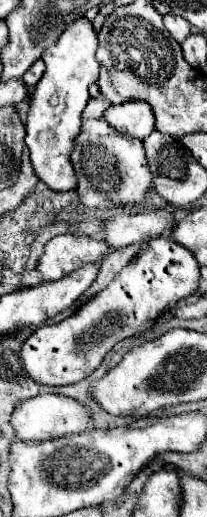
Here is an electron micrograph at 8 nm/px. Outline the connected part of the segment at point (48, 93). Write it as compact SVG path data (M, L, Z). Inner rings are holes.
M80 17L60 35L56 45L42 53L46 71L38 81L32 97L26 121L26 145L30 149L32 167L40 181L44 181L54 191L76 189L76 175L70 163L70 153L74 149L74 139L80 133L80 117L90 99L88 85L98 81L98 61L96 61L98 39L94 27L88 19Z

